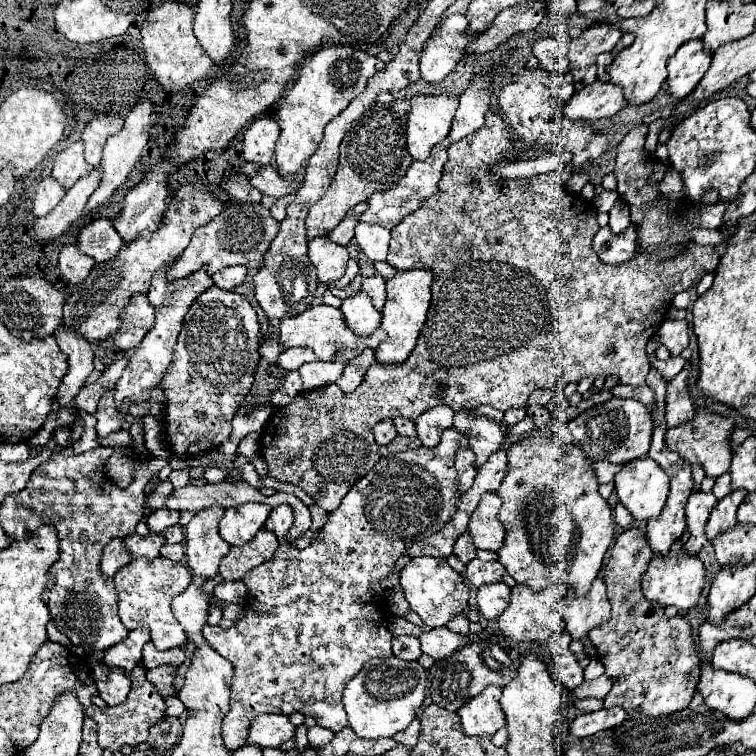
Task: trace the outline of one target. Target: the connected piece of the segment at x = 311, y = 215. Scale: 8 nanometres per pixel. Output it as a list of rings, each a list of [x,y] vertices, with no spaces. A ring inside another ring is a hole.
[[[394,100],[392,104],[372,104],[360,120],[348,130],[340,144],[340,164],[328,192],[310,208],[306,218],[308,238],[326,236],[358,202],[368,200],[374,192],[384,192],[400,180],[412,162],[406,150],[406,116],[410,100]]]

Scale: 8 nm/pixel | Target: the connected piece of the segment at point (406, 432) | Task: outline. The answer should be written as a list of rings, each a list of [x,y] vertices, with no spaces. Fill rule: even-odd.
[[[394,418],[394,424],[396,424],[396,430],[400,436],[416,436],[416,430],[412,428],[412,420]]]

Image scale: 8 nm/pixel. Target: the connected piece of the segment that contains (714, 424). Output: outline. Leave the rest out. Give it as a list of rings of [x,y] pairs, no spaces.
[[[706,409],[696,410],[694,418],[688,422],[682,422],[682,426],[668,429],[665,433],[665,443],[671,451],[681,454],[685,462],[689,464],[702,464],[706,470],[706,476],[718,478],[720,474],[730,470],[730,438],[734,430],[734,420],[728,416],[712,414]]]

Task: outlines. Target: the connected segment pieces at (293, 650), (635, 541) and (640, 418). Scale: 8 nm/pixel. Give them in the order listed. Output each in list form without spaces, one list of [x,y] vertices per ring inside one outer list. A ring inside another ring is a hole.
[[[448,428],[444,430],[440,444],[434,448],[420,446],[416,450],[380,458],[372,472],[352,486],[340,508],[328,514],[328,524],[322,528],[324,538],[312,542],[304,550],[298,550],[284,540],[284,534],[288,534],[294,522],[292,506],[282,504],[272,508],[264,528],[280,536],[280,546],[272,560],[244,574],[242,582],[246,584],[250,598],[246,600],[242,618],[228,630],[220,626],[204,626],[202,630],[208,644],[234,664],[230,712],[222,722],[222,738],[230,752],[244,744],[248,722],[264,712],[288,716],[300,710],[304,716],[314,716],[316,720],[322,718],[322,726],[332,732],[340,732],[348,726],[348,716],[342,706],[346,684],[360,672],[366,660],[392,654],[392,634],[386,628],[386,616],[382,612],[386,600],[382,596],[374,596],[370,584],[386,578],[394,570],[396,560],[412,544],[436,534],[454,516],[460,500],[454,456],[462,446],[468,446],[466,436]]]
[[[638,528],[624,530],[616,538],[608,564],[604,566],[612,616],[606,624],[600,624],[588,632],[588,638],[596,646],[606,674],[616,680],[604,698],[604,704],[610,708],[624,708],[632,720],[640,716],[674,714],[688,708],[696,692],[696,680],[700,672],[700,658],[688,618],[680,614],[668,618],[662,604],[648,602],[642,594],[640,578],[652,556],[654,552],[650,550],[644,532]]]
[[[612,398],[608,402],[584,410],[580,416],[572,418],[570,422],[564,422],[558,434],[564,442],[578,444],[592,460],[626,464],[630,460],[648,454],[652,442],[652,422],[650,422],[648,406],[644,406],[642,402],[628,400],[628,398]]]

